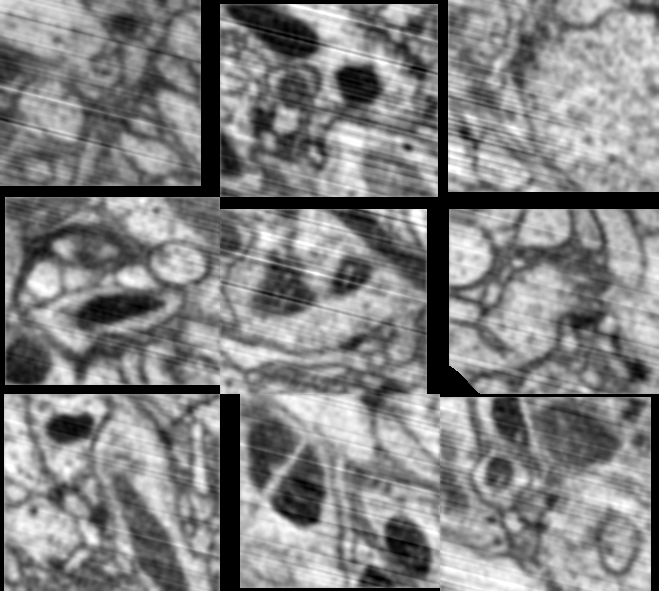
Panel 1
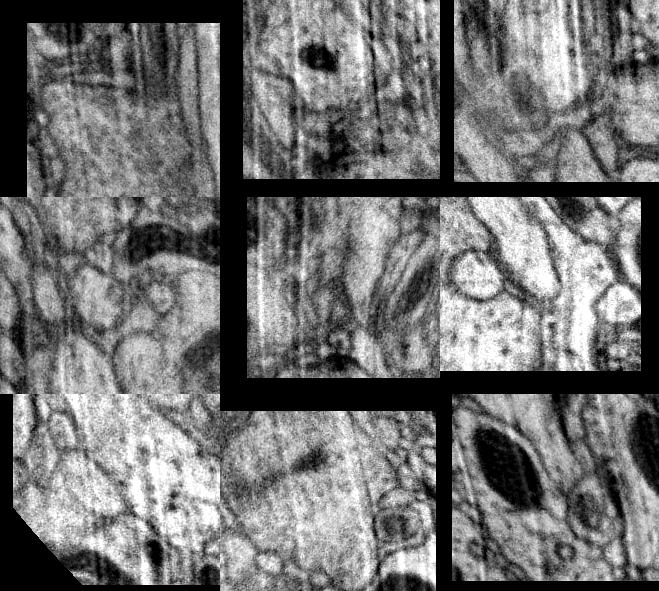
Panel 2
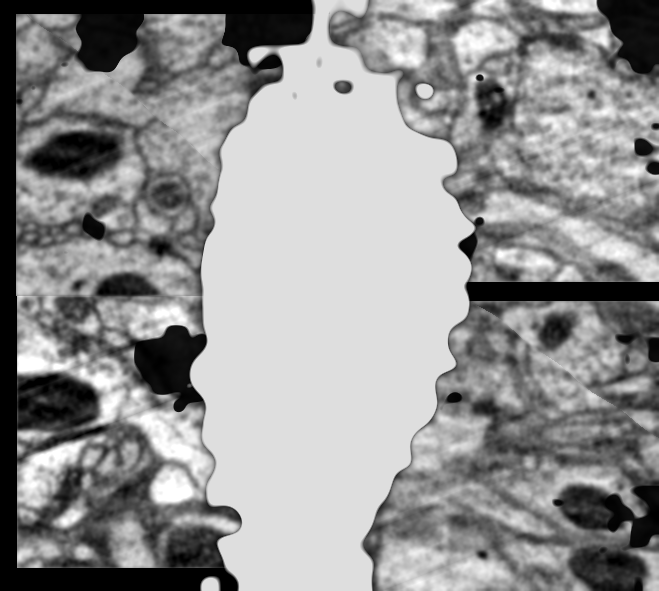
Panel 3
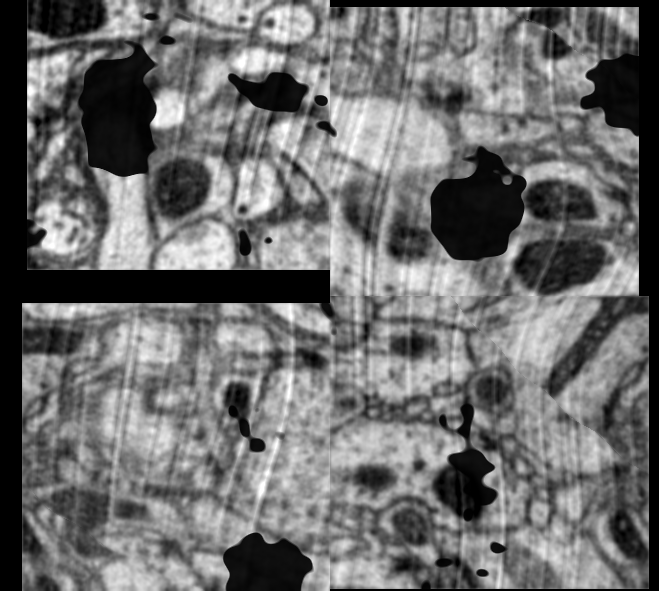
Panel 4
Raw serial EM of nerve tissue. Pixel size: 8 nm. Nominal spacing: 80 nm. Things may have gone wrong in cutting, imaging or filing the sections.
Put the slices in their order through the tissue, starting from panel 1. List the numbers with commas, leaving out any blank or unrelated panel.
1, 4, 3, 2

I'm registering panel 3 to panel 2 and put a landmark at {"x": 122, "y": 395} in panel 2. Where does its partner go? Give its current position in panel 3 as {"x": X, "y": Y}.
{"x": 391, "y": 2}

